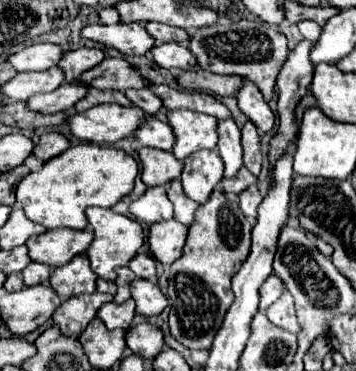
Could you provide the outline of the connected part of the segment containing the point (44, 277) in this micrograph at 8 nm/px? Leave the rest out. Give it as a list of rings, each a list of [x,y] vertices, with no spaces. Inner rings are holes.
[[[31,262],[25,270],[23,270],[23,278],[25,278],[25,286],[35,286],[35,284],[47,284],[51,276],[51,268],[45,268],[45,264],[37,264]]]

